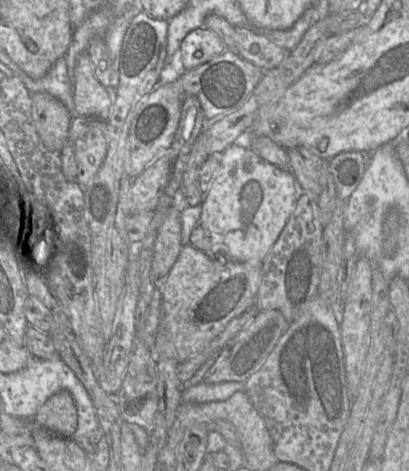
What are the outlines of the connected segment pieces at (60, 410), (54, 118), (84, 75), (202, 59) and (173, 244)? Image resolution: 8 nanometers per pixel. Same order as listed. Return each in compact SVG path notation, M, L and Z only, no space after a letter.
M62 390L52 395L38 409L35 424L64 438L71 438L77 428L78 413L72 395Z
M32 93L32 119L46 148L61 153L68 141L72 120L66 106L48 93Z
M88 52L82 53L74 70L74 105L77 115L107 121L112 101L107 89L97 80Z
M202 26L185 36L179 50L184 68L190 70L221 54L226 50L226 46L221 38Z
M171 207L158 231L153 254L153 280L167 276L175 264L180 251L182 224L181 212Z

